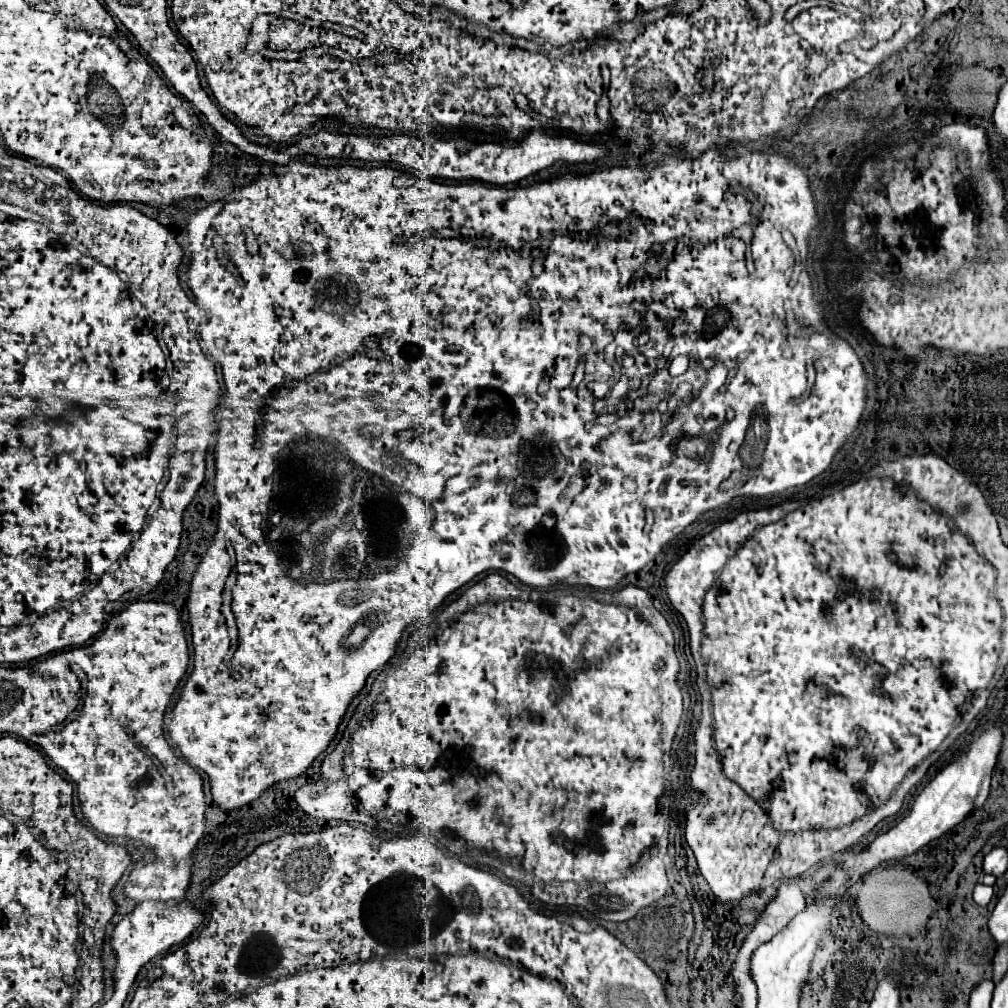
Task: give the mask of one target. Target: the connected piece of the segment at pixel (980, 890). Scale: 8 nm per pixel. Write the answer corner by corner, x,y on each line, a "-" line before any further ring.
982,882
976,884
976,888
974,888
974,902
976,902
978,906
988,906
988,902
992,900
992,896
994,896
992,886
986,886
986,884
982,884

